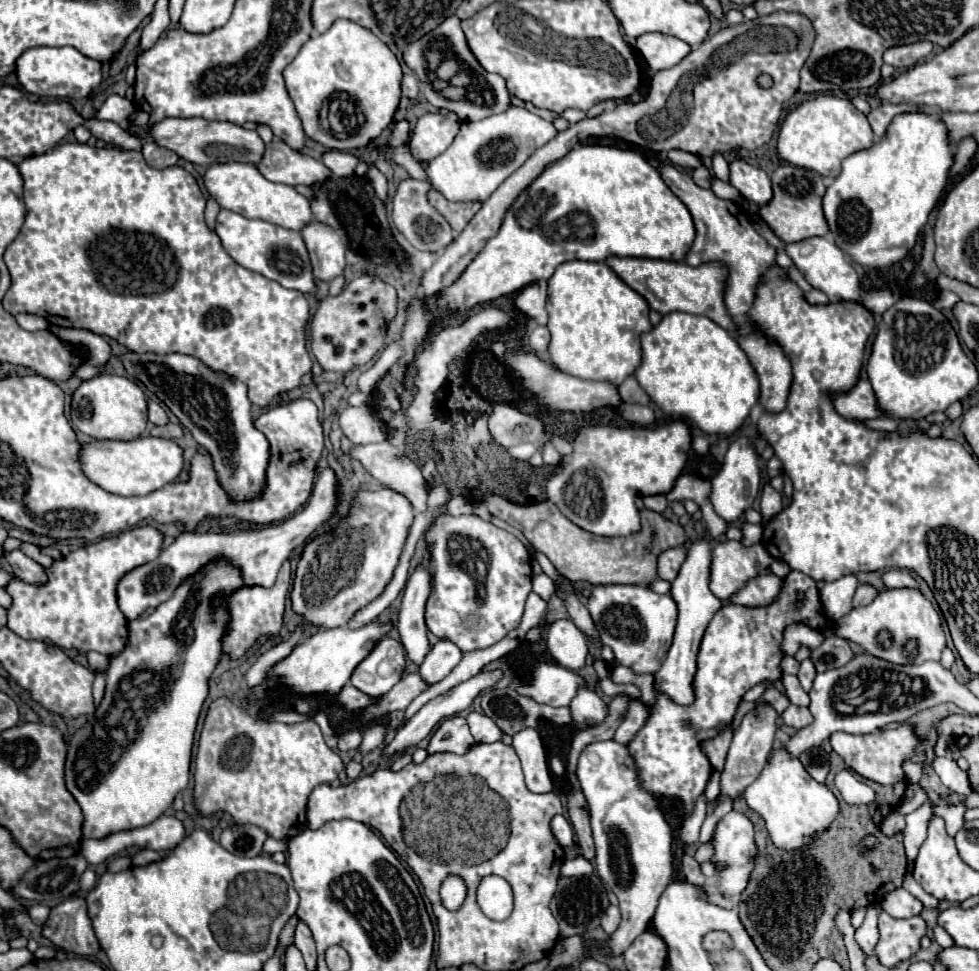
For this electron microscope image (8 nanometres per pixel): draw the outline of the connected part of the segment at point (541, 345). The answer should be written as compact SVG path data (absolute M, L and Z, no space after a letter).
M536 327L528 337L528 345L538 353L546 353L548 343L550 343L550 331L546 327Z

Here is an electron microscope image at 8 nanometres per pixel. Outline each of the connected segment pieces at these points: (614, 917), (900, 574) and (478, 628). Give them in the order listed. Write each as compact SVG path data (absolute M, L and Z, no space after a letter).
M610 905L610 907L604 911L604 915L602 915L602 919L600 919L600 925L602 925L602 929L604 929L606 933L614 933L616 927L618 927L618 923L620 923L620 911L618 911L616 905Z
M900 569L884 571L880 579L886 587L916 587L916 581L906 571L900 571Z
M446 513L436 517L426 541L434 543L434 555L430 561L432 593L426 603L426 627L430 633L440 639L454 639L462 651L476 651L498 643L508 631L518 627L526 597L532 591L530 555L520 539L476 515L452 517Z

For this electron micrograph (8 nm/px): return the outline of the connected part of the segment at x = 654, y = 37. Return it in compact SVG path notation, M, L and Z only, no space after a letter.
M664 33L640 35L636 49L640 51L640 55L644 57L644 61L648 63L648 67L652 71L674 67L690 53L688 43L684 43L672 35L664 35Z

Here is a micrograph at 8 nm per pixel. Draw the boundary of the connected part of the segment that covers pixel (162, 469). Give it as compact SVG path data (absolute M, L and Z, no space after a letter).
M140 437L134 441L94 441L80 451L82 469L88 479L116 495L148 495L166 483L178 479L184 469L184 451L178 443L158 437Z

